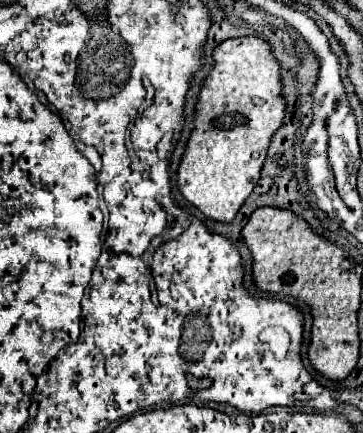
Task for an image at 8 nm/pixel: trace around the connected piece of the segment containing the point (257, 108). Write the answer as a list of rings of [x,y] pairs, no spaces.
[[[229,38],[217,44],[211,56],[215,64],[199,88],[195,128],[177,168],[177,188],[203,216],[227,224],[259,180],[269,140],[283,124],[285,100],[281,98],[279,64],[265,40]]]

